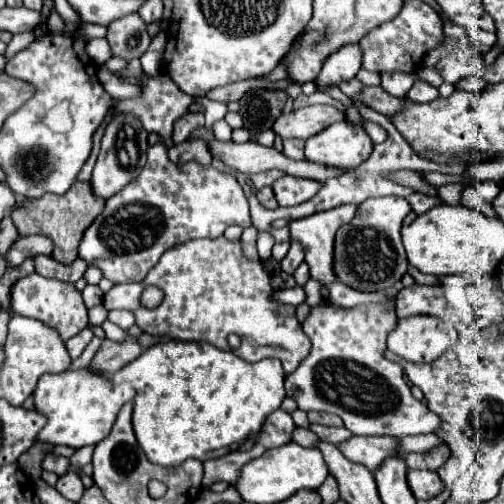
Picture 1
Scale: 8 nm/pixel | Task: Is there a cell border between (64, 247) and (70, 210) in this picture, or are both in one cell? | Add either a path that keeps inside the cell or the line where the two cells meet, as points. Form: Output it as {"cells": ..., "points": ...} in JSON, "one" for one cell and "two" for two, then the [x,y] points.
{"cells":"one","points":[[63,229]]}

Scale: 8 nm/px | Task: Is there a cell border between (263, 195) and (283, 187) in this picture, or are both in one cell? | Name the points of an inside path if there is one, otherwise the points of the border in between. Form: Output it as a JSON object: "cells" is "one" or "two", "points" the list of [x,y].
{"cells":"two","points":[[272,186],[273,193],[275,194],[275,197],[277,198],[277,203],[279,203],[280,206]]}

